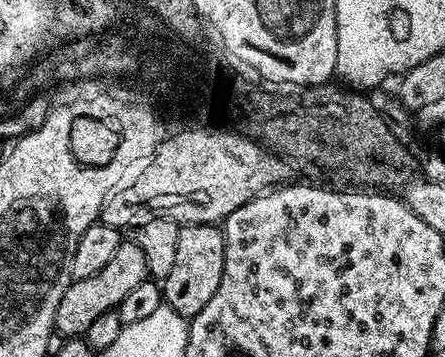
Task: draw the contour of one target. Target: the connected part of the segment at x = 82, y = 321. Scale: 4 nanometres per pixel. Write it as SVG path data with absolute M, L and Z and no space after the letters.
M123 239L120 247L116 247L112 259L96 275L88 275L88 279L79 281L71 280L68 291L60 298L60 304L56 307L56 319L54 328L63 338L81 337L86 334L88 327L92 327L97 317L105 313L115 312L124 299L140 283L148 279L148 263L144 263L144 251L136 247L129 239Z

